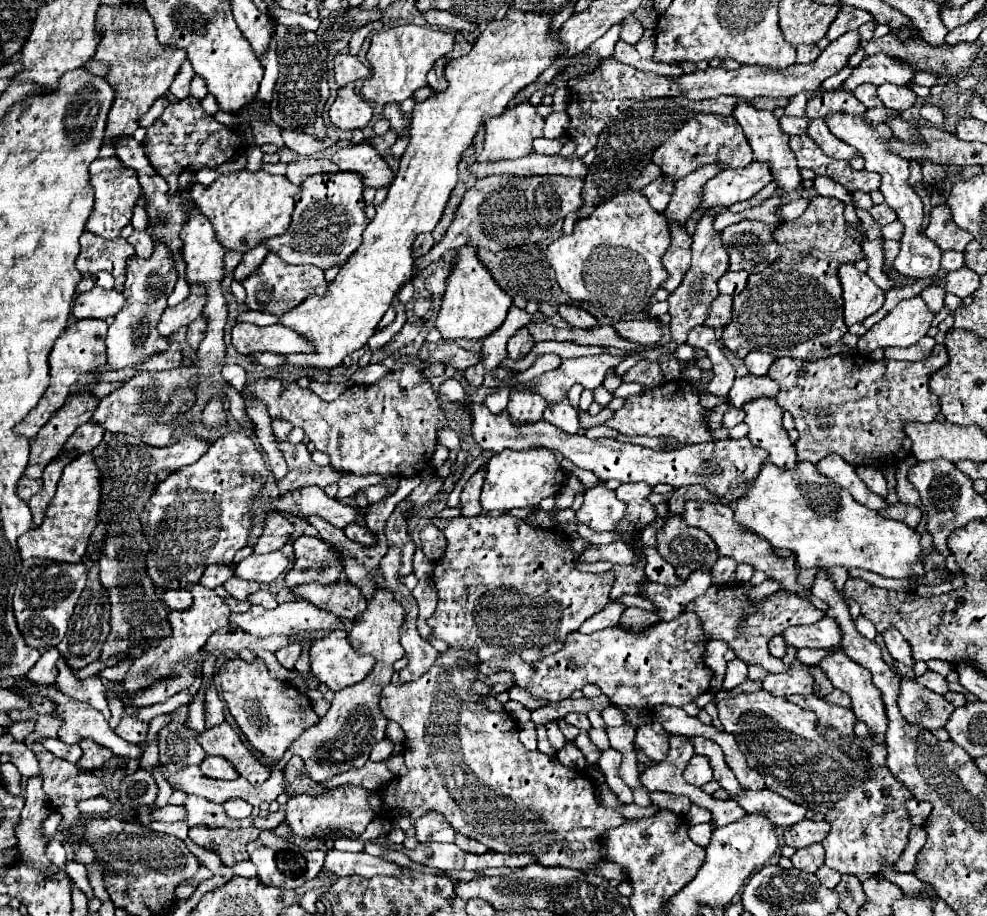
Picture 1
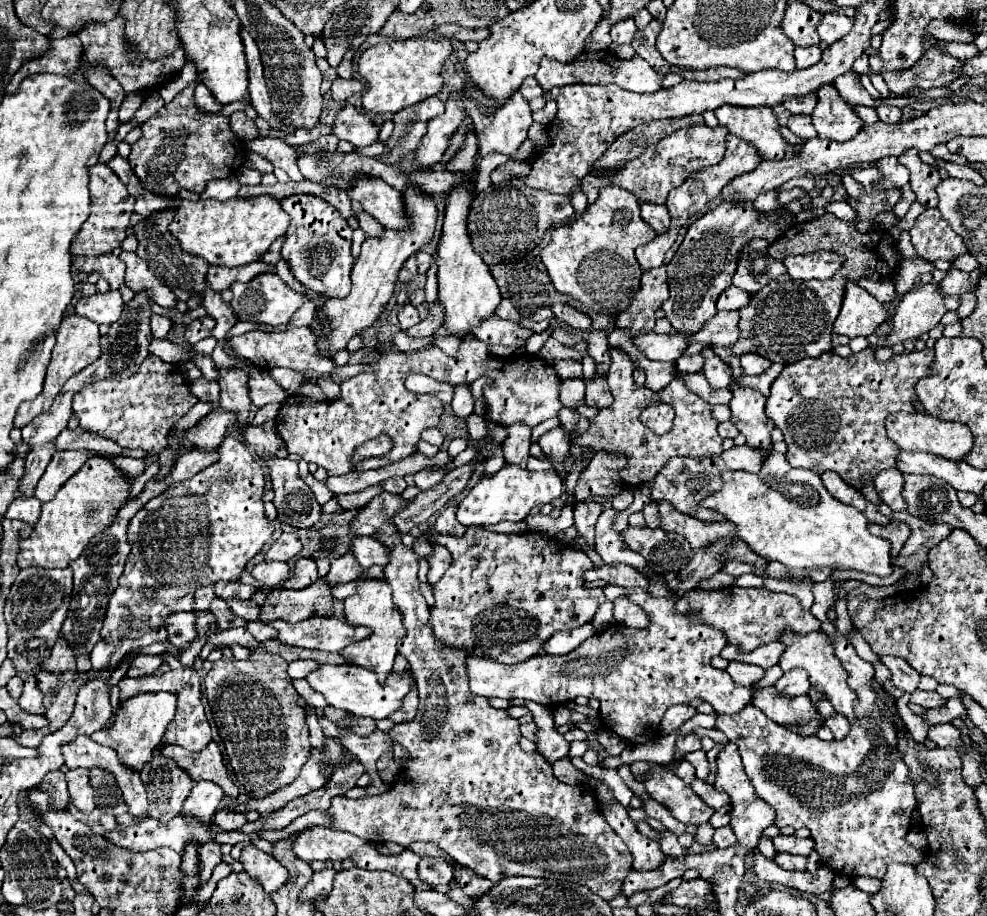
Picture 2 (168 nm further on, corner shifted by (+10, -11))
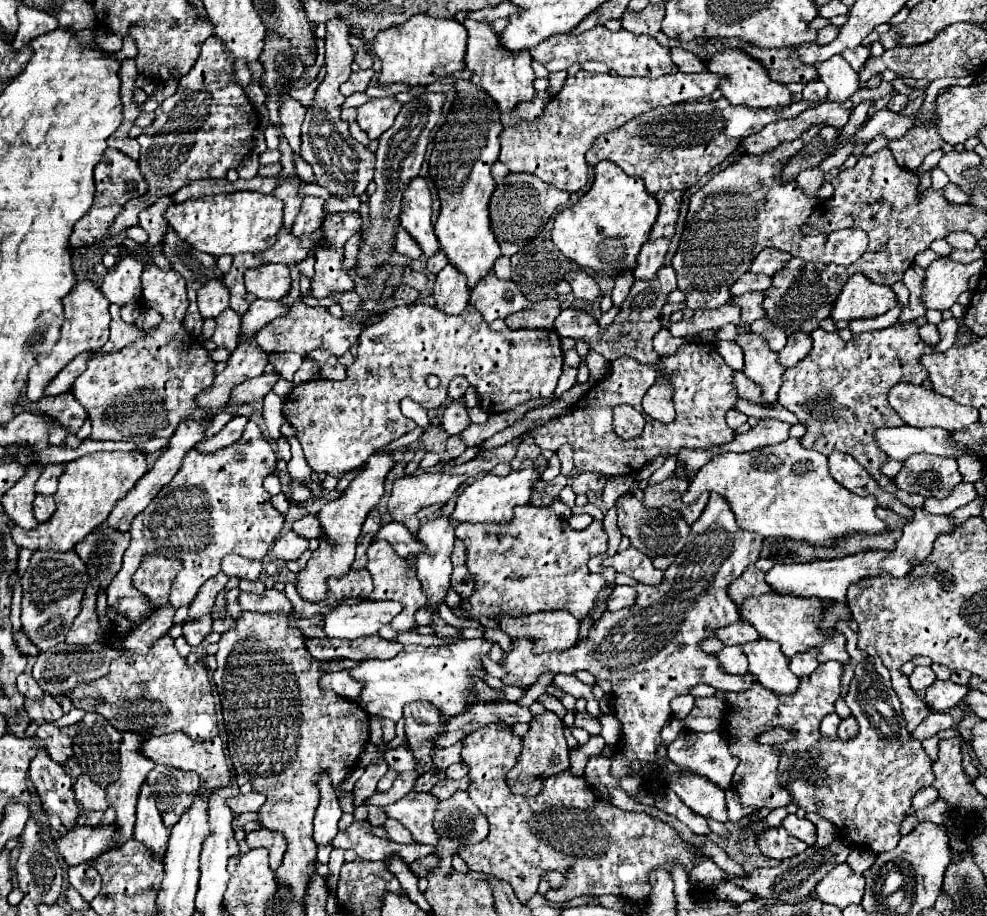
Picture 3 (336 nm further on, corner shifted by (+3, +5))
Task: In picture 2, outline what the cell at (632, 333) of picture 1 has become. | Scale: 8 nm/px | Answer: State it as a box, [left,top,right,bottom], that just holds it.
[632,330,688,362]

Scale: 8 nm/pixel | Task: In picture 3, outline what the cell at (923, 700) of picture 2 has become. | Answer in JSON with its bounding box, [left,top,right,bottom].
[925,680,969,712]

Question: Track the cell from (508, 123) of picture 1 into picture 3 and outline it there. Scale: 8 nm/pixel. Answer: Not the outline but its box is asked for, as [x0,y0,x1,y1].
[455,14,535,112]

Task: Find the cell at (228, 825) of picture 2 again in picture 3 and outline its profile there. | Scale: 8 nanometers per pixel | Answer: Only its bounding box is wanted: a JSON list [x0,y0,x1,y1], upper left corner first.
[227,792,265,814]

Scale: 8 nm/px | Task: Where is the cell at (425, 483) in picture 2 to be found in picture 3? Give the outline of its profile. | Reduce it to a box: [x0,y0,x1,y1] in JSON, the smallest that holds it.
[447,436,467,458]

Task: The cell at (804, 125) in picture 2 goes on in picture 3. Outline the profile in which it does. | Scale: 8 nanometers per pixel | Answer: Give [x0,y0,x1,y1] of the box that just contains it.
[803,80,827,102]

